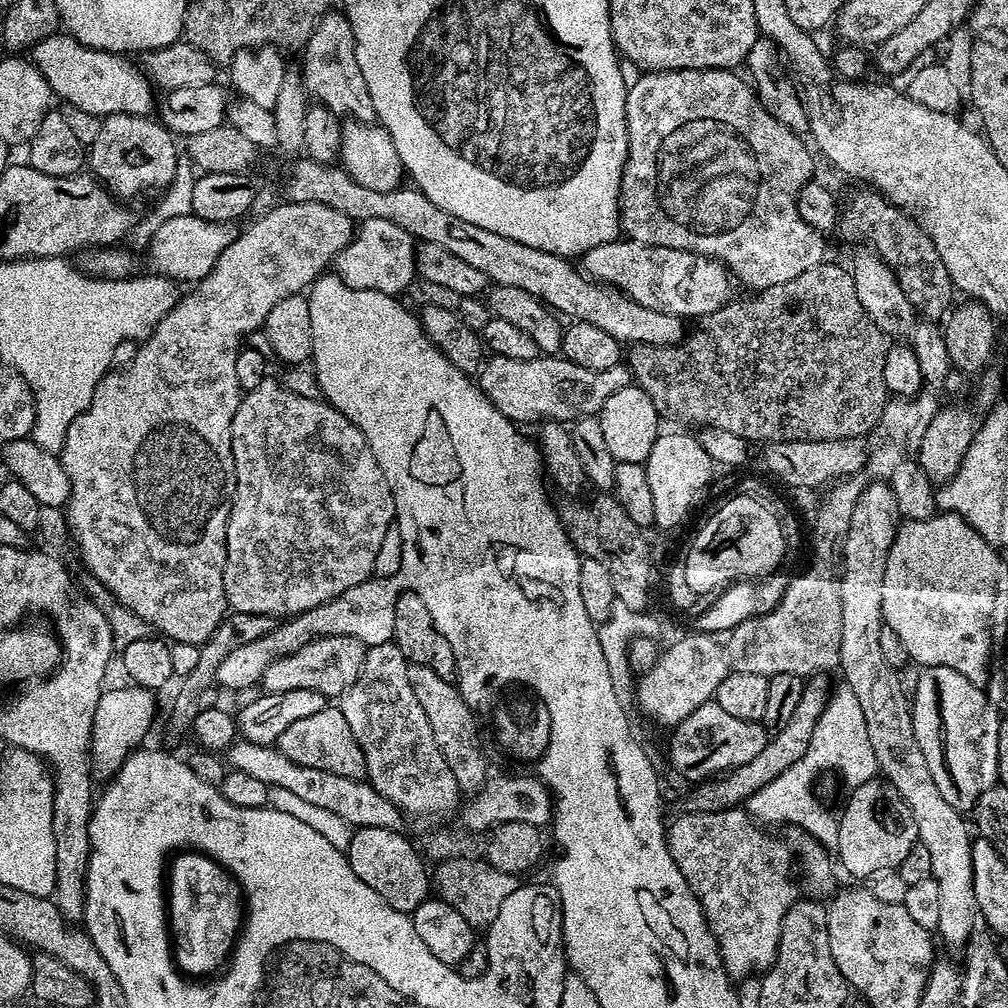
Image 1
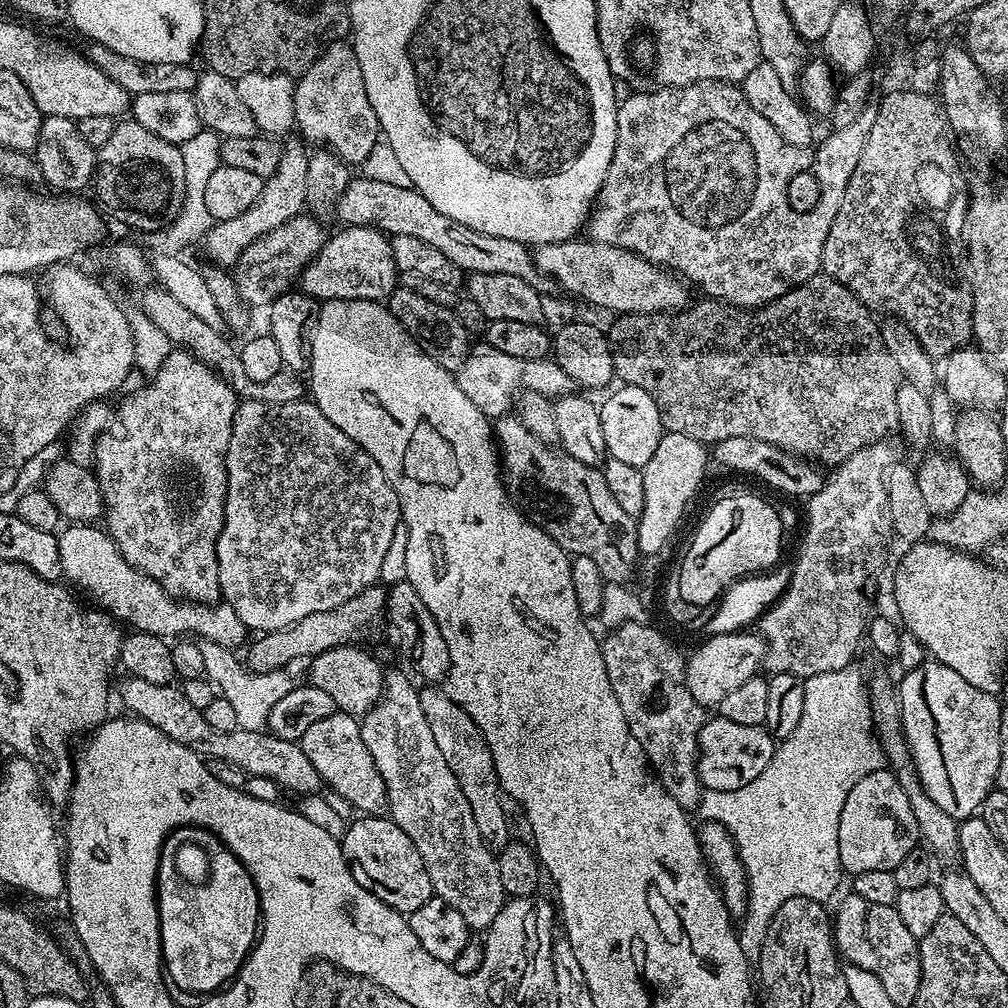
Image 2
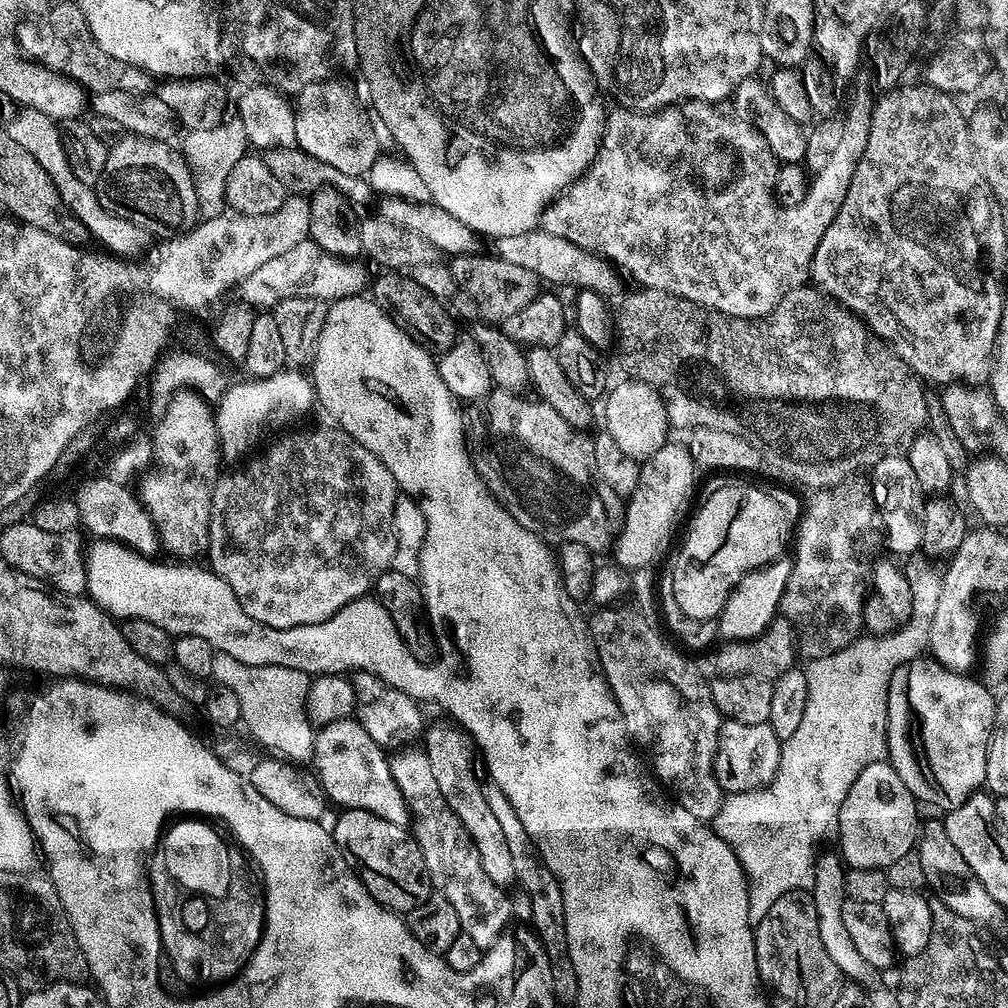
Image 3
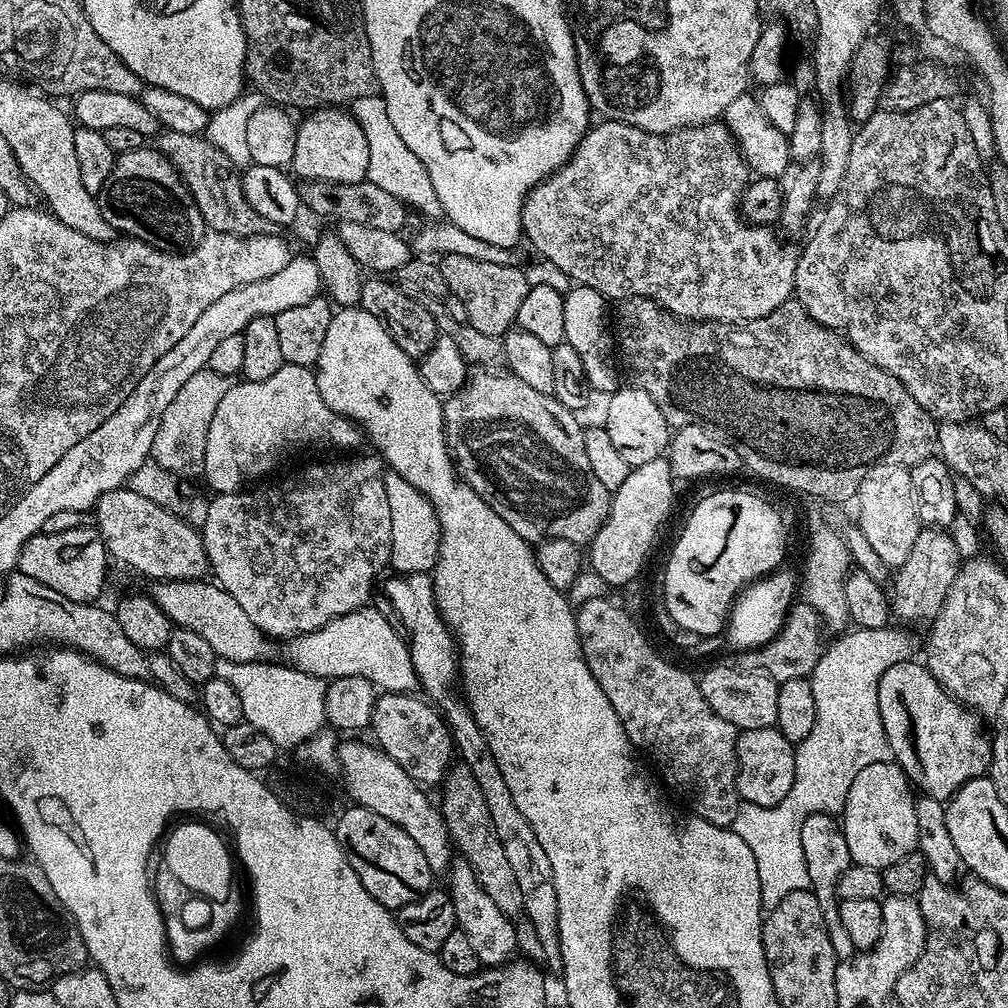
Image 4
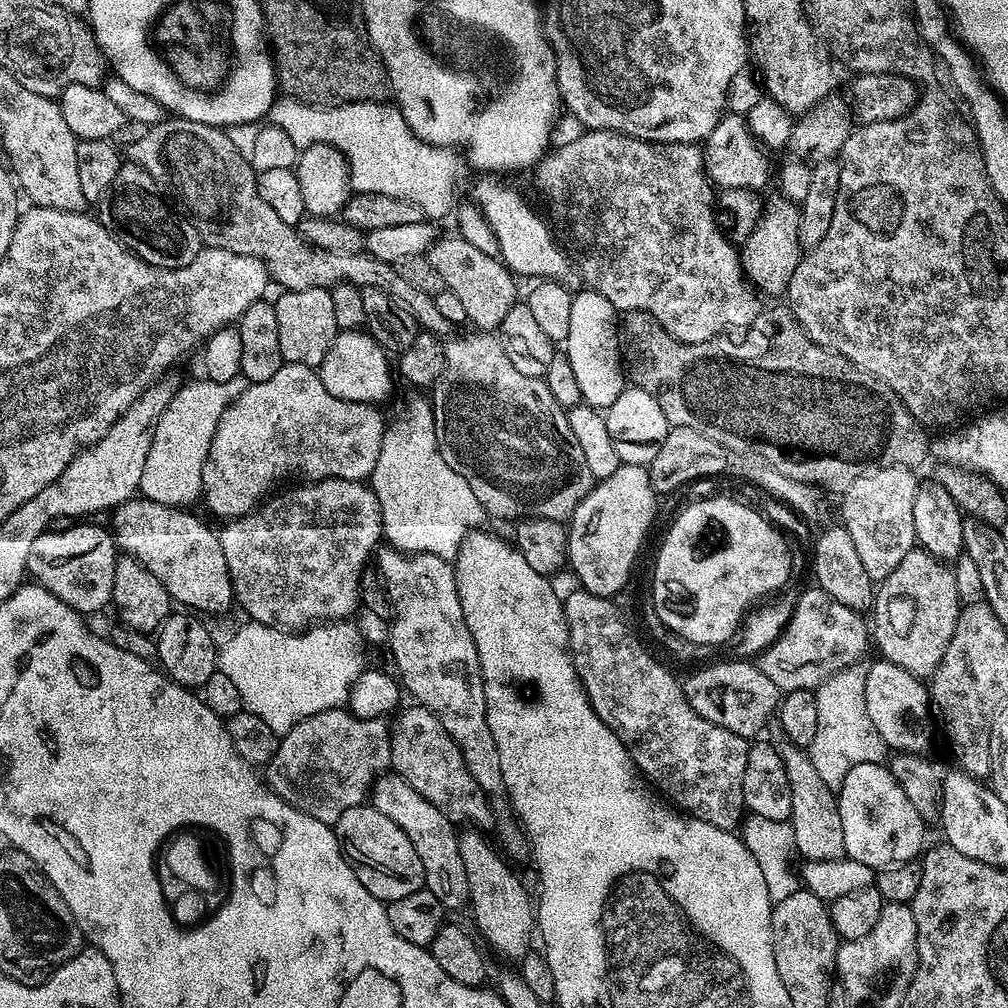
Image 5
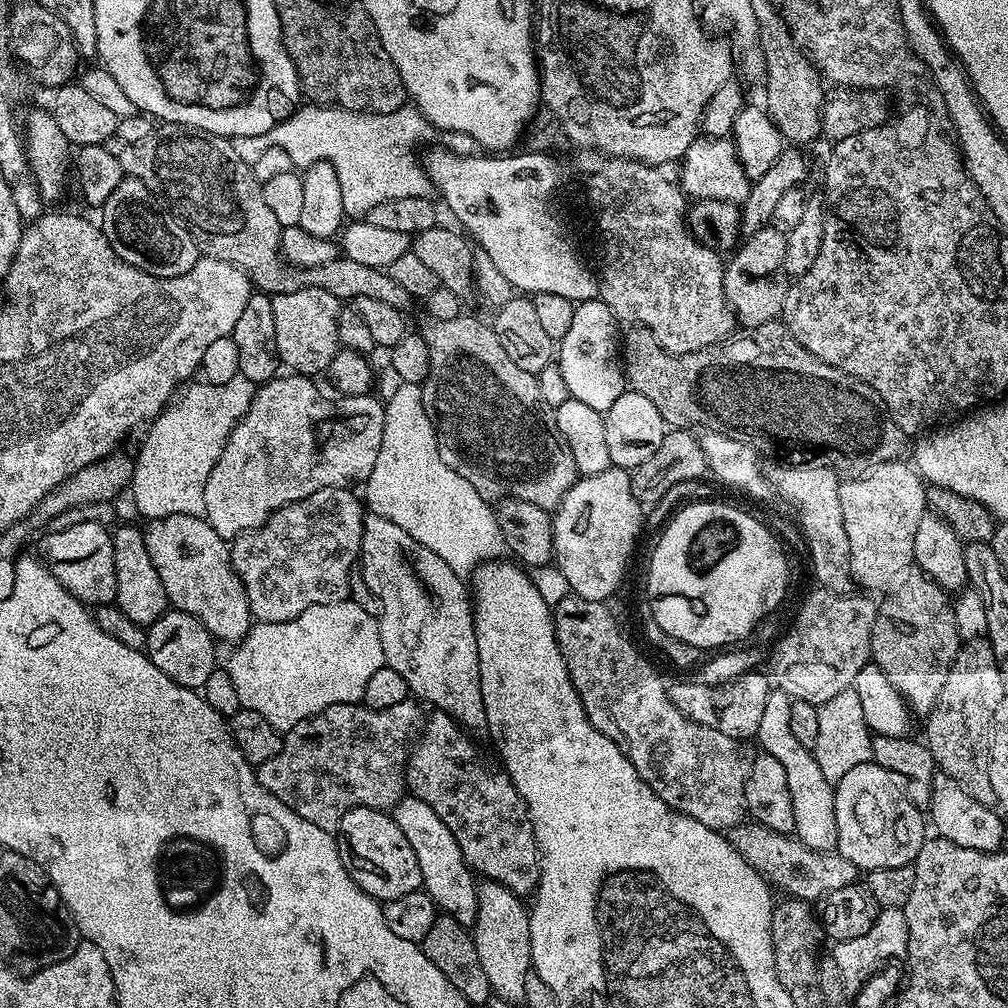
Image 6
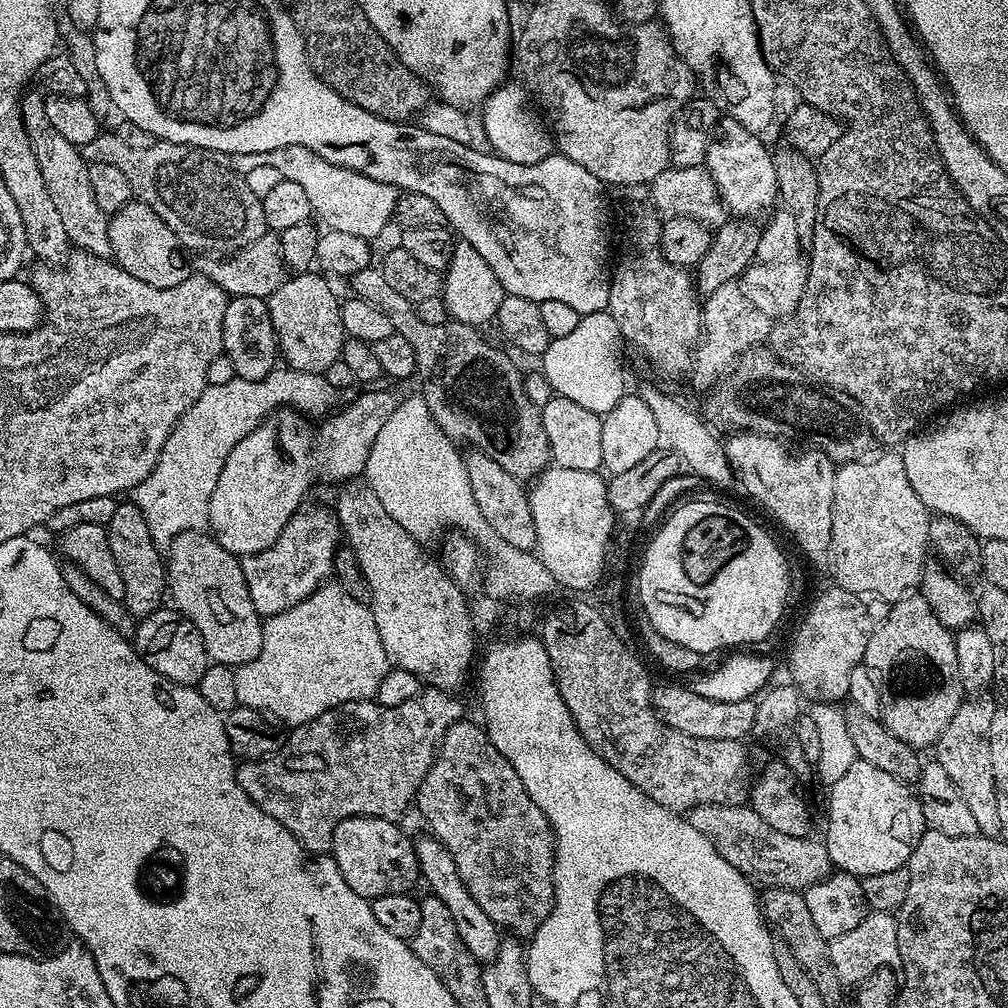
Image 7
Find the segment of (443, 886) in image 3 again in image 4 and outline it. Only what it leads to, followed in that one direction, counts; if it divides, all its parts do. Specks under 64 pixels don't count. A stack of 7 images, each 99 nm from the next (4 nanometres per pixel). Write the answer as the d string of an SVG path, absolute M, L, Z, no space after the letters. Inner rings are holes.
M463 858L453 861L448 878L450 878L448 893L455 908L457 927L467 934L481 965L501 967L506 964L517 951L516 928L511 917L499 910L498 904L478 882L474 869Z

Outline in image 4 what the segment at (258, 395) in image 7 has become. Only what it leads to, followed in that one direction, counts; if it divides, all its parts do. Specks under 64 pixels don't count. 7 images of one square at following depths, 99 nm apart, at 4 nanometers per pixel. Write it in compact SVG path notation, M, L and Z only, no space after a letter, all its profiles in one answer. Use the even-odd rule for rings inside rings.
M209 368L198 371L186 380L185 385L174 396L166 408L166 413L159 422L158 434L152 447L153 457L164 468L173 472L190 467L194 462L199 463L204 457L206 438L210 420L222 397L234 383L233 377L218 374Z

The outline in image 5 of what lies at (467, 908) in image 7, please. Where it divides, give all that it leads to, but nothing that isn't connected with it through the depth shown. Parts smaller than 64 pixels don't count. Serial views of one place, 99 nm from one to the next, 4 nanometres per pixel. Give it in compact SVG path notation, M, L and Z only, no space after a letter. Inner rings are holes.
M395 774L377 775L370 793L370 803L373 808L386 814L414 842L414 850L418 850L418 858L422 858L422 870L424 871L424 887L446 910L460 908L469 903L468 883L466 882L466 866L462 866L462 850L458 850L457 825L438 810L438 806L430 806L410 782L406 782Z

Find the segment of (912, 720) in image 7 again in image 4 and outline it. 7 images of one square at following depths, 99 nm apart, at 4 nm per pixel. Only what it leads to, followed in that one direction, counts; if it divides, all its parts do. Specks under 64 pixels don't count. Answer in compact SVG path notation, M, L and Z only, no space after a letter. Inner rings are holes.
M921 527L918 539L914 541L914 550L910 550L910 558L895 569L890 580L890 608L895 619L897 616L900 620L935 620L961 563L962 557L948 530Z

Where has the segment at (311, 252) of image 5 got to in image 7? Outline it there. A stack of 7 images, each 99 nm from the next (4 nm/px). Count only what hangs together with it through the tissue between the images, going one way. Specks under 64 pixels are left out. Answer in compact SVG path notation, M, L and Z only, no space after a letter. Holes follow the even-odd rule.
M101 130L90 142L82 145L85 160L89 164L106 162L110 166L118 166L122 174L126 174L126 182L130 182L135 199L141 200L174 234L180 239L185 249L193 248L200 254L231 254L250 246L256 239L262 238L268 228L264 217L264 201L250 191L243 175L236 173L226 162L221 153L205 148L189 148L187 144L175 144L165 140L157 140L154 146L146 146L146 150L134 150L134 146L126 146L115 131Z

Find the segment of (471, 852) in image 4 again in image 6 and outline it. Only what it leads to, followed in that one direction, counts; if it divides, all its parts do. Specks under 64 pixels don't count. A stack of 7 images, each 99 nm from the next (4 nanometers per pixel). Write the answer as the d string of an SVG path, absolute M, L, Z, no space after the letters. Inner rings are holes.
M481 879L476 885L478 898L478 914L474 925L474 939L478 950L478 962L482 962L482 970L486 970L486 978L490 978L492 995L498 1001L519 1005L526 994L526 974L532 971L532 947L530 946L529 909L521 897L514 895L506 886L493 880Z

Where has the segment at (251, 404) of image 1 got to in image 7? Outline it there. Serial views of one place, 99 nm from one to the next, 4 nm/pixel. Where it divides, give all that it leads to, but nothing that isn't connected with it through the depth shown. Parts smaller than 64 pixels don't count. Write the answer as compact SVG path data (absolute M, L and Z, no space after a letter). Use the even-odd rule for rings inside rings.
M301 507L286 522L272 546L261 553L250 553L240 560L254 610L261 618L277 616L290 606L298 606L314 590L318 590L333 575L336 549L341 547L342 533L335 511L328 508Z

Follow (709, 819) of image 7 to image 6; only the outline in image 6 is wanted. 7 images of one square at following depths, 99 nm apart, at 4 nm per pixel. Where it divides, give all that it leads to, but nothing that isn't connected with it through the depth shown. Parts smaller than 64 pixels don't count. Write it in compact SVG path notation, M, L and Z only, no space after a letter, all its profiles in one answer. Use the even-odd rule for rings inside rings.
M745 822L731 829L730 839L738 854L742 854L742 858L746 858L746 862L754 866L769 885L778 890L781 888L784 894L797 900L820 902L825 896L834 894L834 890L857 883L858 869L850 858L842 858L838 851L812 850L795 835L775 832L755 822Z

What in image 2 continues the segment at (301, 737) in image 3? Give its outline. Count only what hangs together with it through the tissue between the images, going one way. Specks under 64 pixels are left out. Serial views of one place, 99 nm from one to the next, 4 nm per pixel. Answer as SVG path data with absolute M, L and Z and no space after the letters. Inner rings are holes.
M201 639L199 641L206 670L205 677L211 684L216 685L219 695L230 702L230 707L238 717L238 728L263 732L268 727L270 710L294 687L294 680L287 675L287 671L255 672L249 668L243 659L236 657L237 653L231 648L223 648L215 640Z

